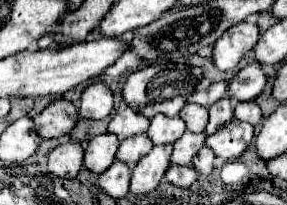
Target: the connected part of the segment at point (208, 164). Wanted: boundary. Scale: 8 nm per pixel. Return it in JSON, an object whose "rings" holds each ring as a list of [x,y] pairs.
{"rings":[[[202,146],[198,150],[198,154],[192,160],[192,166],[200,172],[200,174],[210,174],[214,170],[214,154],[208,146]]]}

